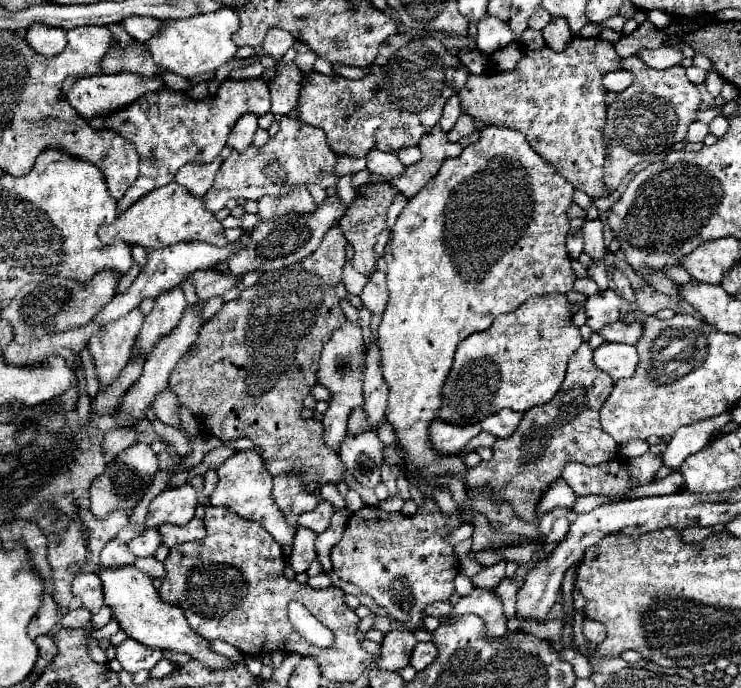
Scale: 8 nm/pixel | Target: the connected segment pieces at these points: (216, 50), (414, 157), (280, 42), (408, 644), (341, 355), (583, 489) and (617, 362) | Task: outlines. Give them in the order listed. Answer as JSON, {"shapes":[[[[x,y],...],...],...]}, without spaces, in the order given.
{"shapes":[[[[222,8],[210,14],[196,14],[182,20],[162,20],[164,28],[152,40],[148,40],[148,50],[160,68],[172,70],[184,78],[194,78],[198,74],[210,74],[220,68],[226,60],[236,56],[238,46],[232,42],[232,34],[238,30],[240,20],[230,8]]],[[[412,146],[412,148],[402,148],[400,152],[396,152],[398,154],[398,158],[400,158],[400,162],[404,164],[404,166],[412,166],[412,164],[416,164],[418,160],[420,160],[420,150],[416,148],[416,146]]],[[[273,28],[267,32],[262,46],[264,46],[266,54],[270,54],[275,61],[280,61],[286,51],[293,46],[294,42],[295,39],[290,33]]],[[[390,630],[382,642],[378,666],[384,670],[400,670],[408,666],[410,654],[416,646],[416,638],[408,630]]],[[[346,320],[340,328],[334,330],[328,344],[324,344],[322,358],[320,358],[320,370],[318,370],[318,384],[326,386],[332,392],[332,402],[328,404],[328,410],[322,418],[324,424],[324,440],[330,450],[338,452],[340,442],[346,436],[346,420],[348,414],[364,404],[362,396],[362,376],[364,376],[364,336],[362,328],[356,322]]],[[[610,460],[598,466],[572,462],[564,468],[562,478],[576,492],[576,496],[622,496],[630,488],[636,488],[636,484],[626,474],[626,464],[620,460]]],[[[604,342],[594,350],[594,364],[616,382],[620,378],[628,378],[634,374],[638,364],[638,352],[630,344]]]]}

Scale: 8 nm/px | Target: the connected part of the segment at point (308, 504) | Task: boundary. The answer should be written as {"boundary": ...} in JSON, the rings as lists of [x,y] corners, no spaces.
{"boundary":[[[294,470],[288,474],[274,476],[272,496],[292,526],[296,526],[298,514],[314,510],[322,500],[318,492],[306,490],[306,486],[302,484],[300,472],[294,472]]]}

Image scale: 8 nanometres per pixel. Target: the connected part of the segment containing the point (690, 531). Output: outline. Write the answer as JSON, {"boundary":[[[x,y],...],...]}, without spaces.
{"boundary":[[[688,526],[688,528],[684,528],[682,532],[682,540],[684,542],[698,542],[698,540],[704,540],[706,536],[710,536],[712,534],[712,528],[702,528],[702,526]]]}

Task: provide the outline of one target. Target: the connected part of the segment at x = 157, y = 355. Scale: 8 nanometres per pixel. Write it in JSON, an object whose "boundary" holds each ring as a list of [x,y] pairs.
{"boundary":[[[190,304],[186,310],[184,310],[184,316],[180,318],[180,324],[168,334],[168,336],[162,336],[158,342],[156,342],[156,348],[152,348],[152,352],[146,356],[146,362],[144,362],[144,370],[138,378],[138,382],[134,382],[128,392],[124,394],[122,398],[122,412],[128,414],[130,418],[134,420],[144,420],[144,410],[148,410],[152,398],[162,392],[166,386],[168,386],[168,376],[170,372],[174,370],[174,366],[178,364],[178,360],[186,354],[188,346],[192,346],[198,338],[198,332],[202,328],[202,320],[200,320],[200,314],[196,312],[196,306],[198,304]]]}

